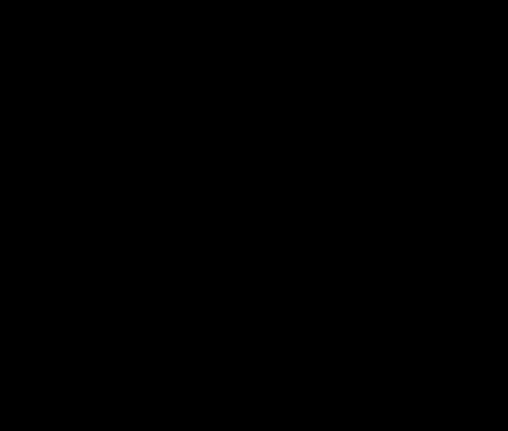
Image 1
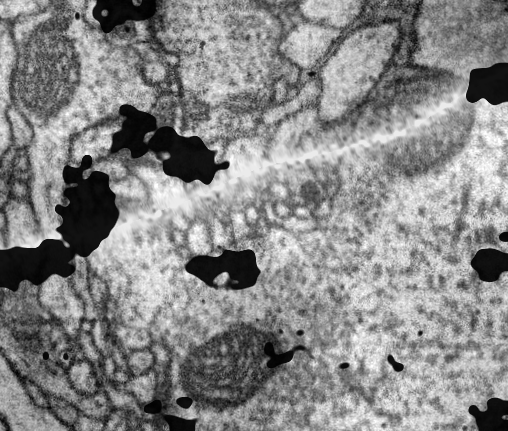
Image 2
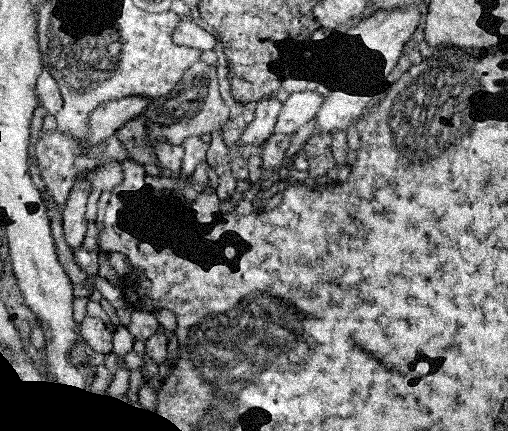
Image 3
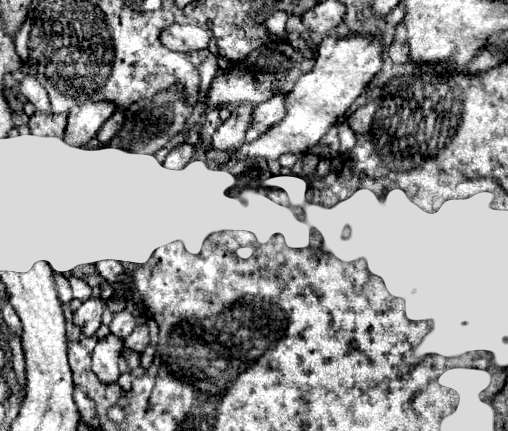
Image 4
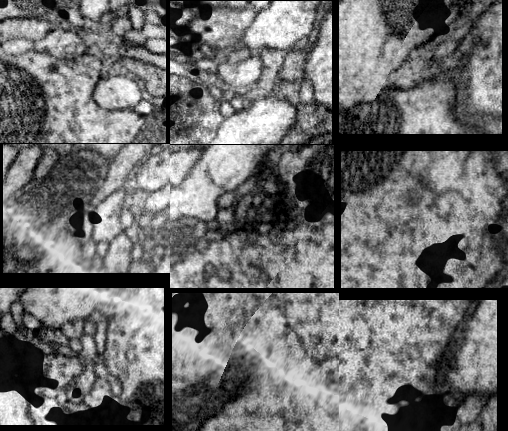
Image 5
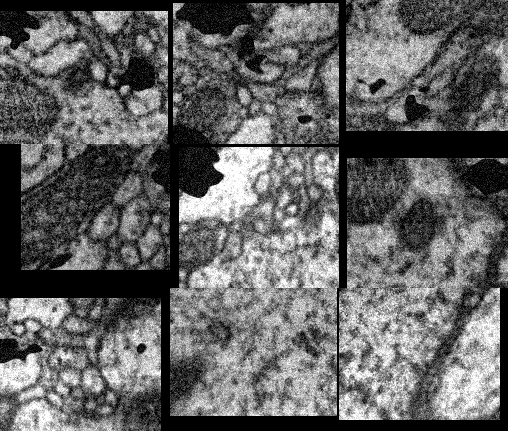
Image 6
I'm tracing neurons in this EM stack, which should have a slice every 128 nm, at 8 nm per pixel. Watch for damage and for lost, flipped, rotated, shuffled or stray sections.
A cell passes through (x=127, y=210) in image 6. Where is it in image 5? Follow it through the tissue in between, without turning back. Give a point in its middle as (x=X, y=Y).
(x=107, y=220)

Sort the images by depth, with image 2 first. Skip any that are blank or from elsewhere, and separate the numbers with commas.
2, 3, 4, 5, 6

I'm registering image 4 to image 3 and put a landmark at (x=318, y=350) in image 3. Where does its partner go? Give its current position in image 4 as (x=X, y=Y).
(x=304, y=351)

